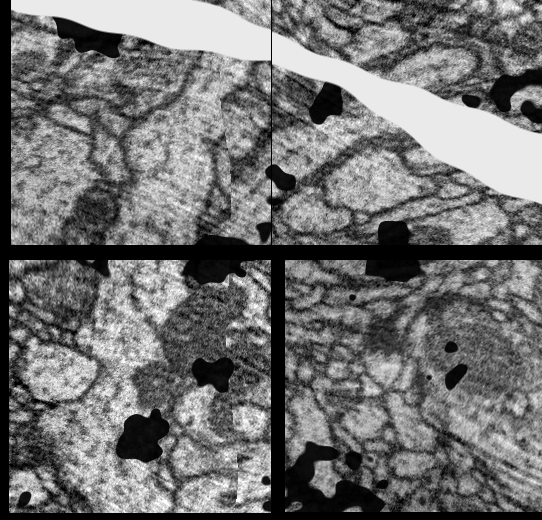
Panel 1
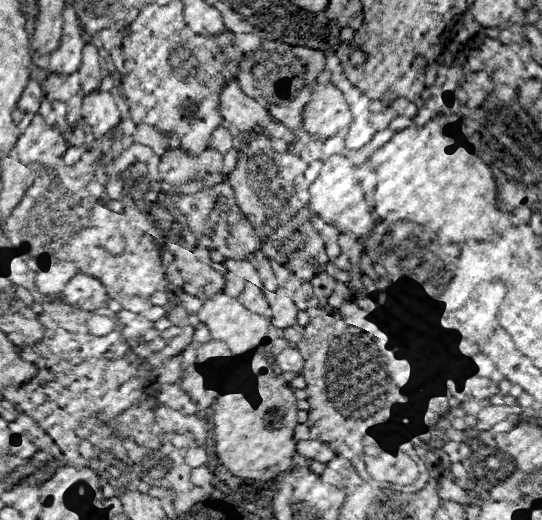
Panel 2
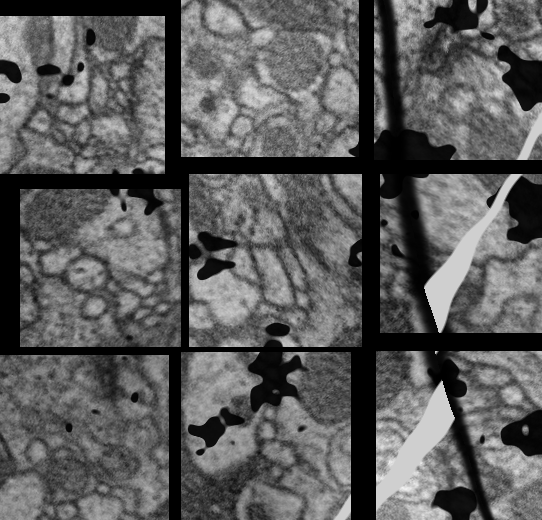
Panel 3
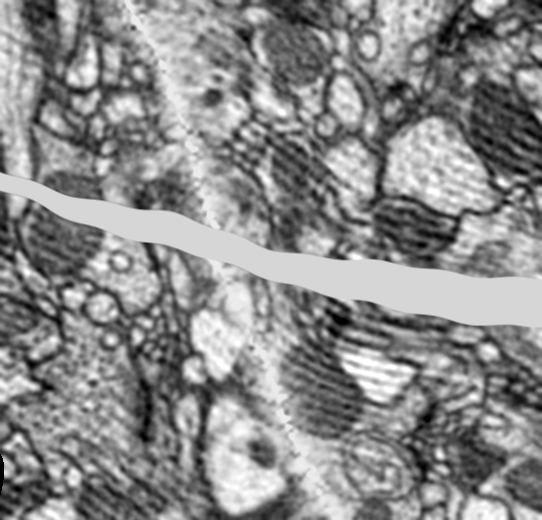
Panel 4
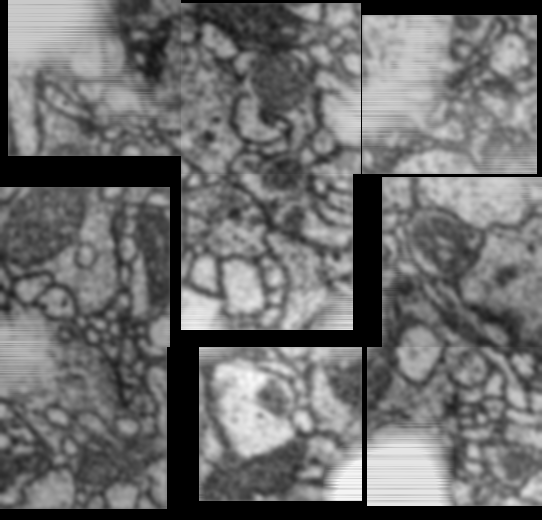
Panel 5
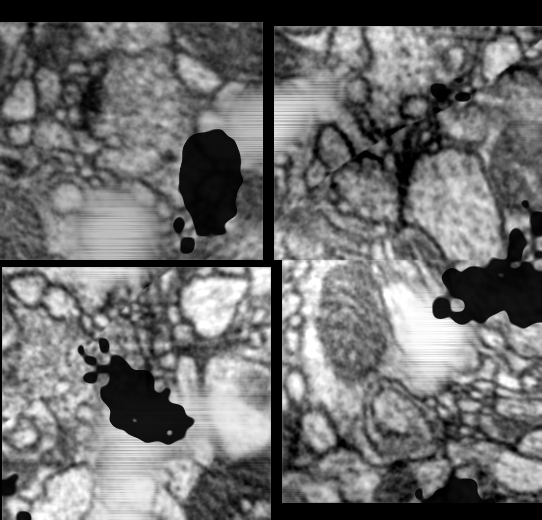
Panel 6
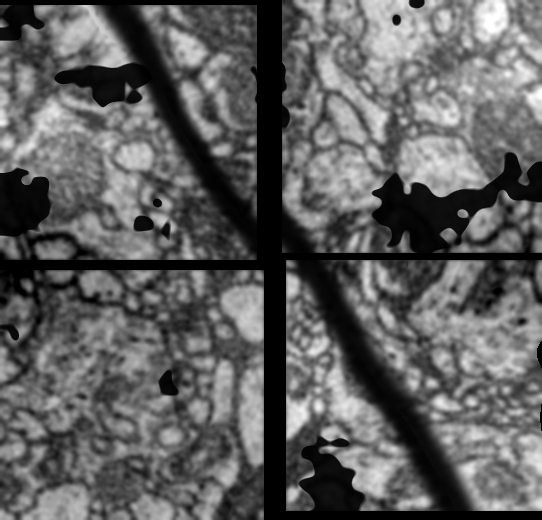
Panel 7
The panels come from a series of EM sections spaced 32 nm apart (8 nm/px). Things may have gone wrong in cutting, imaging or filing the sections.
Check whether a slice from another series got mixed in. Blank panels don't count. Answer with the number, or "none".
1

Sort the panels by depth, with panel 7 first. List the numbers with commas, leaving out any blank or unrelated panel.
7, 6, 5, 4, 3, 2

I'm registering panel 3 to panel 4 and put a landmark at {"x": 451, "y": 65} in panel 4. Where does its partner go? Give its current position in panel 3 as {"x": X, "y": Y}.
{"x": 435, "y": 85}

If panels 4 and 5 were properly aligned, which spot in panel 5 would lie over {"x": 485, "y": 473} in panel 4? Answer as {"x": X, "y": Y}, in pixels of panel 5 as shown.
{"x": 525, "y": 477}

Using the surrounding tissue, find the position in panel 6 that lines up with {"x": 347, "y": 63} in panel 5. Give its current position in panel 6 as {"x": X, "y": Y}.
{"x": 351, "y": 91}

